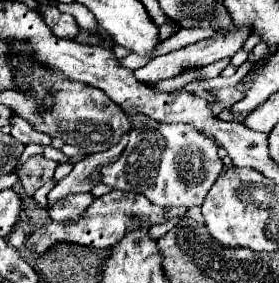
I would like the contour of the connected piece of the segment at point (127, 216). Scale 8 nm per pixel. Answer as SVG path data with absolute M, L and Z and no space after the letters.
M109 192L101 198L95 198L95 202L87 208L87 212L81 216L81 220L77 224L69 222L63 226L63 224L51 222L49 226L35 230L27 240L27 248L31 248L37 254L45 252L55 242L71 242L71 244L83 244L83 246L93 246L93 248L109 248L109 246L115 246L117 242L121 242L125 234L129 234L131 230L137 230L143 224L163 224L163 220L165 220L163 214L167 210L169 208L155 206L143 194Z

